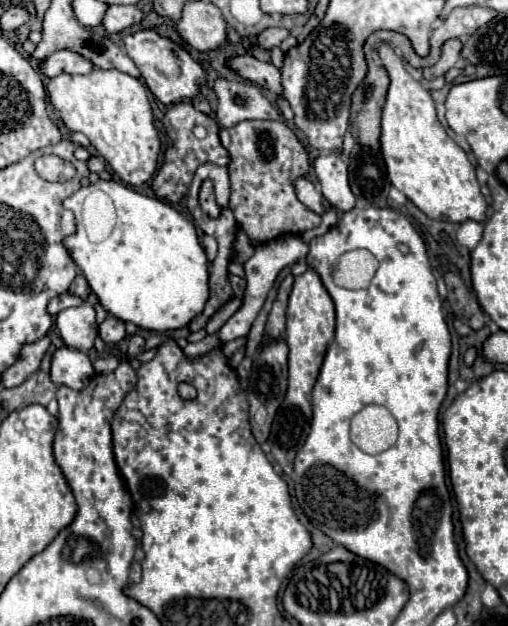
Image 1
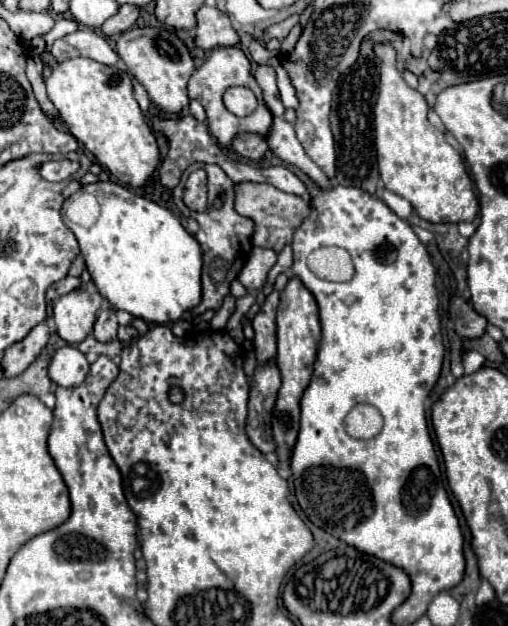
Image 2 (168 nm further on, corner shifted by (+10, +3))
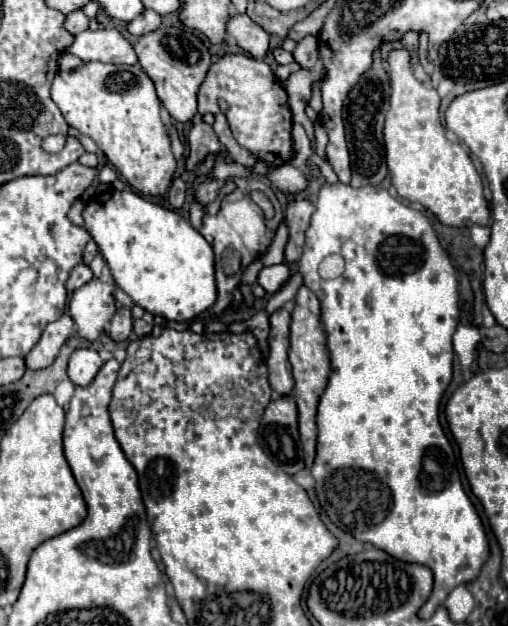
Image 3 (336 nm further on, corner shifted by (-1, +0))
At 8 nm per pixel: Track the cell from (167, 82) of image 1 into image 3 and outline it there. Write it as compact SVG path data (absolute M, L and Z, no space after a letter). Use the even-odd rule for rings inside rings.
M159 27L135 43L139 65L151 77L161 105L173 119L185 123L197 113L197 89L203 83L207 69L211 67L209 49L185 27Z

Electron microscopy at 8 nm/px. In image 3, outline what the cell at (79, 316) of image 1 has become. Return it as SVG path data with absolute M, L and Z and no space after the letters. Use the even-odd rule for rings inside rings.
M99 279L83 285L75 291L69 299L69 315L77 325L77 333L87 339L95 341L115 315L115 299L113 299L113 285L107 285Z

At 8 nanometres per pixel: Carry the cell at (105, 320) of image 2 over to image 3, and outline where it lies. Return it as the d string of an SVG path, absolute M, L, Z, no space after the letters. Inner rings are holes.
M121 307L117 309L117 313L113 315L111 319L111 325L109 325L109 337L117 343L121 341L127 341L129 335L133 331L133 319L131 319L131 309L129 307Z

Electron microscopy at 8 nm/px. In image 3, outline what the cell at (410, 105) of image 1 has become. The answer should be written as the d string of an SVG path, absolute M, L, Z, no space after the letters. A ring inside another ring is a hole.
M393 49L387 57L391 75L391 107L385 119L385 151L391 183L399 197L421 203L437 215L443 225L471 227L489 225L489 207L483 195L481 175L465 147L451 143L439 121L439 95L433 87L419 83L409 67L409 51Z

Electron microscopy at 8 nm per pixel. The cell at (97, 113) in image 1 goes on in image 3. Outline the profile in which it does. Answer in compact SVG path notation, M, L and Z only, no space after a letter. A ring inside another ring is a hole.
M89 61L73 71L59 71L51 85L51 97L65 121L97 143L133 191L141 195L163 195L169 189L177 161L159 115L161 101L153 81L139 65Z

